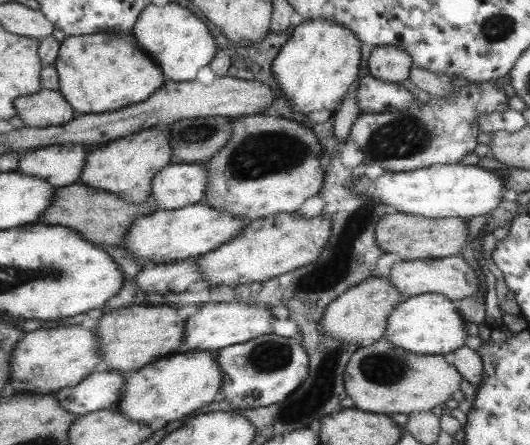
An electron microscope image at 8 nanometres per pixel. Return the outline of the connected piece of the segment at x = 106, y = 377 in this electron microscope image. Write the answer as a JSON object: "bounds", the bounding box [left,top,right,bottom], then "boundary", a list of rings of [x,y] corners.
{"bounds":[53,372,125,417],"boundary":[[[93,372],[79,384],[53,394],[61,407],[77,417],[99,409],[115,408],[124,384],[125,374],[122,372]]]}

